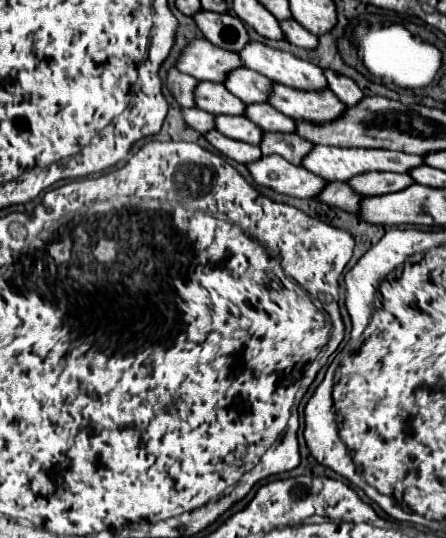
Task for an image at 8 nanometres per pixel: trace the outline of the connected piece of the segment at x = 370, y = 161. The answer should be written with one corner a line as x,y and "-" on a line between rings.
315,145
313,151
303,159
303,167
309,169
311,173
323,177
325,181
341,181
341,183
347,183
351,177
369,171
409,173
419,165
425,165
425,159
419,155
407,155
399,151
387,151
387,149
343,149
343,147
329,147
329,145

